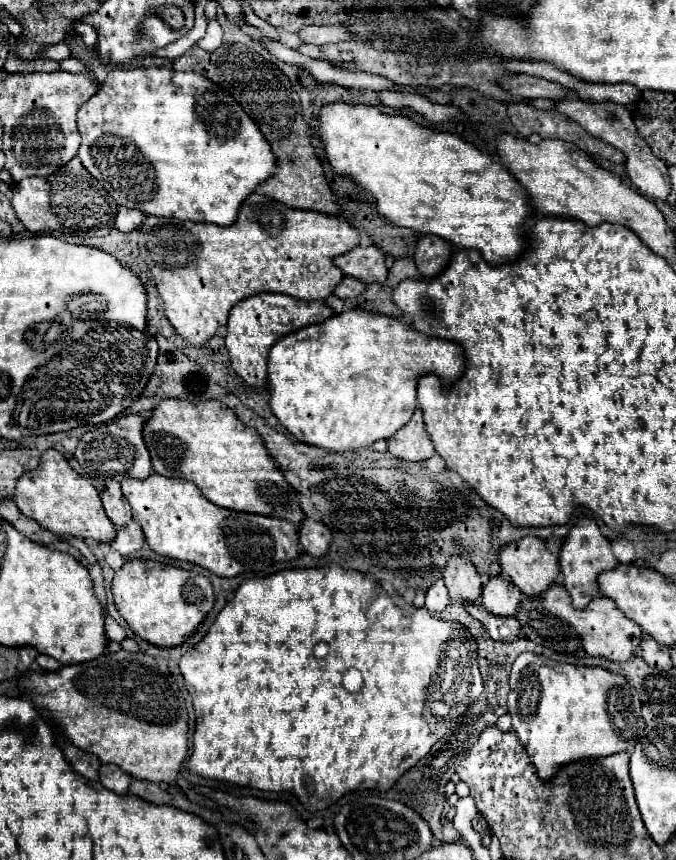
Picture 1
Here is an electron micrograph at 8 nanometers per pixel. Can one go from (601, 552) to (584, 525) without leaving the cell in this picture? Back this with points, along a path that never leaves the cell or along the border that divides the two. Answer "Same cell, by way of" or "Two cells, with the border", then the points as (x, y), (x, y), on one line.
Same cell, by way of (597, 537)

